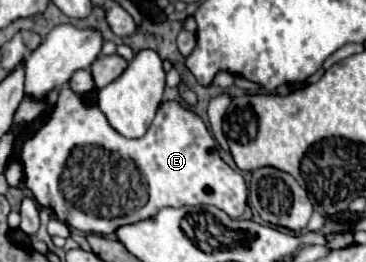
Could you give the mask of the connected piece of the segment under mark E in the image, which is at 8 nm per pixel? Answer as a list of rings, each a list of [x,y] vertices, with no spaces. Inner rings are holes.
[[[63,86],[51,118],[33,134],[33,142],[29,140],[21,146],[21,160],[25,164],[25,184],[35,194],[35,200],[43,208],[53,208],[59,220],[65,220],[83,234],[113,234],[117,226],[151,218],[165,206],[213,204],[231,218],[241,218],[247,206],[247,184],[243,176],[221,160],[216,141],[203,120],[177,102],[163,102],[143,140],[129,140],[109,126],[97,106],[85,106],[69,86]]]

